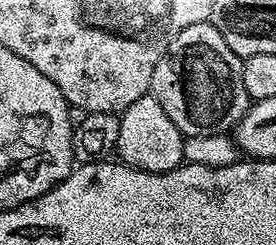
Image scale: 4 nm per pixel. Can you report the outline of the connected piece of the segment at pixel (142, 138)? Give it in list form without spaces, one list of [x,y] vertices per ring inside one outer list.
[[[153,94],[136,98],[132,106],[125,108],[118,116],[120,122],[120,138],[116,156],[129,168],[145,172],[170,172],[184,162],[184,146],[186,145],[182,131],[164,114],[164,106]]]

